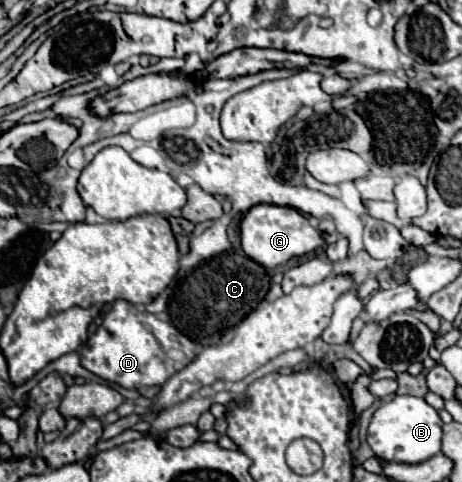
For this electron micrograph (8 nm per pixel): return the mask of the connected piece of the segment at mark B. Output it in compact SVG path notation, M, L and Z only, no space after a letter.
M394 396L380 406L368 426L368 444L378 458L396 464L420 464L436 456L442 446L442 420L438 412L416 396Z

